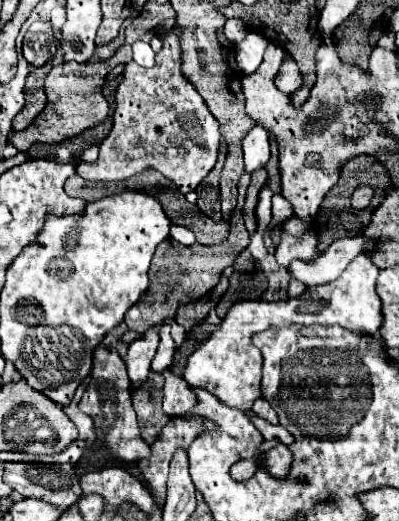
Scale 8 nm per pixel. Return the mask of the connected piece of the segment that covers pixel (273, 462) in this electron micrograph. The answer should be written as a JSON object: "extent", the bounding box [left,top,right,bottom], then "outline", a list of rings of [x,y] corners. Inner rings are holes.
{"extent":[263,445,291,477],"outline":[[[277,445],[275,449],[271,449],[265,455],[263,467],[273,477],[285,477],[287,475],[287,469],[291,469],[291,449],[285,451],[283,445]]]}

